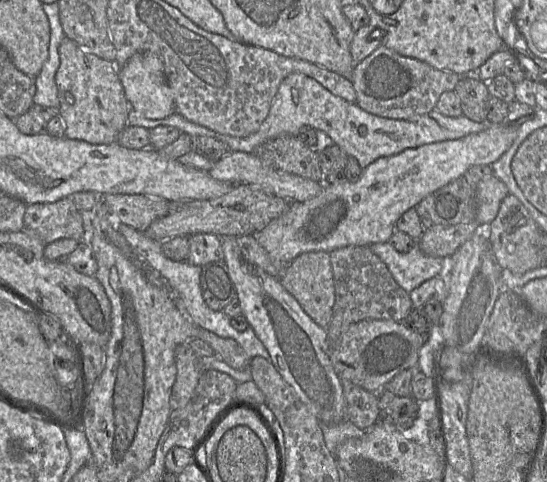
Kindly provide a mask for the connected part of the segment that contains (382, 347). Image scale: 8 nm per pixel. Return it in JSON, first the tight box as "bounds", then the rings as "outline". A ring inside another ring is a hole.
{"bounds":[329,320,425,394],"outline":[[[362,320],[352,324],[341,336],[336,347],[330,348],[329,356],[340,379],[348,379],[361,388],[378,394],[385,385],[403,370],[418,366],[420,349],[425,339],[409,329],[403,322],[390,320]]]}

